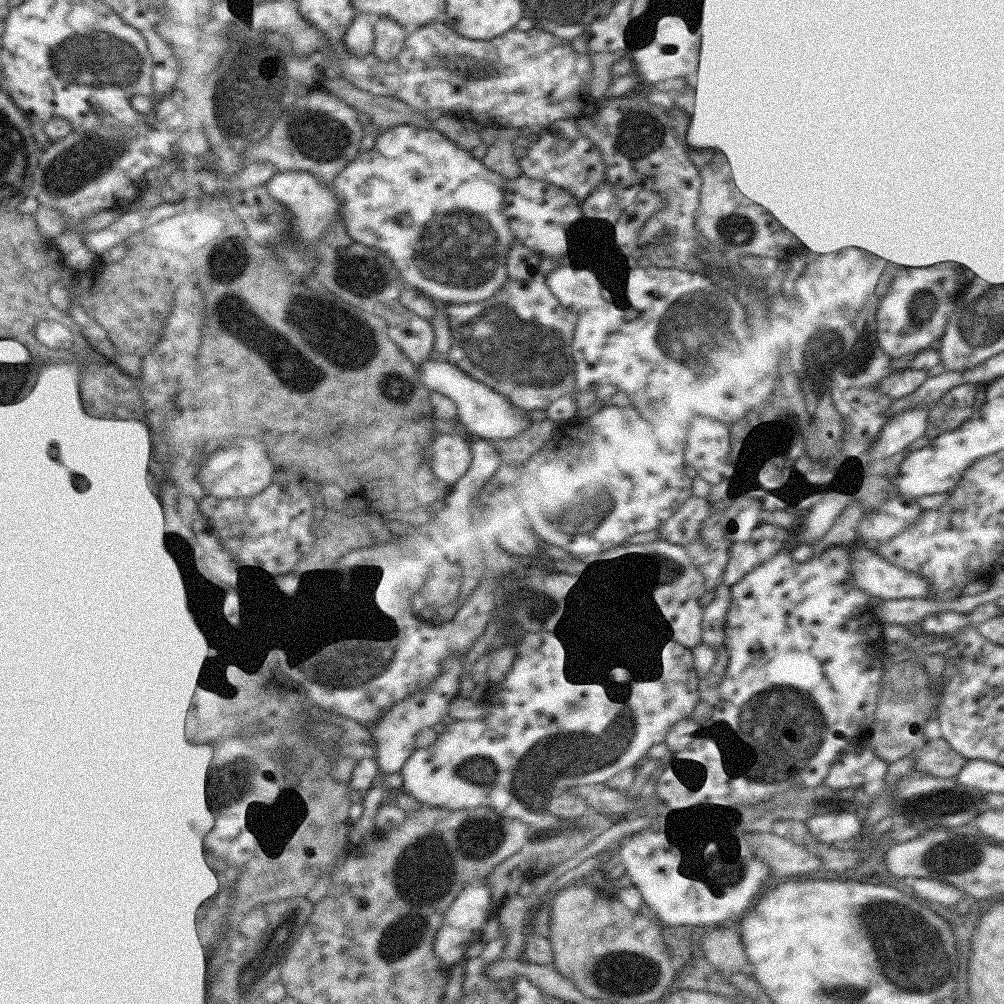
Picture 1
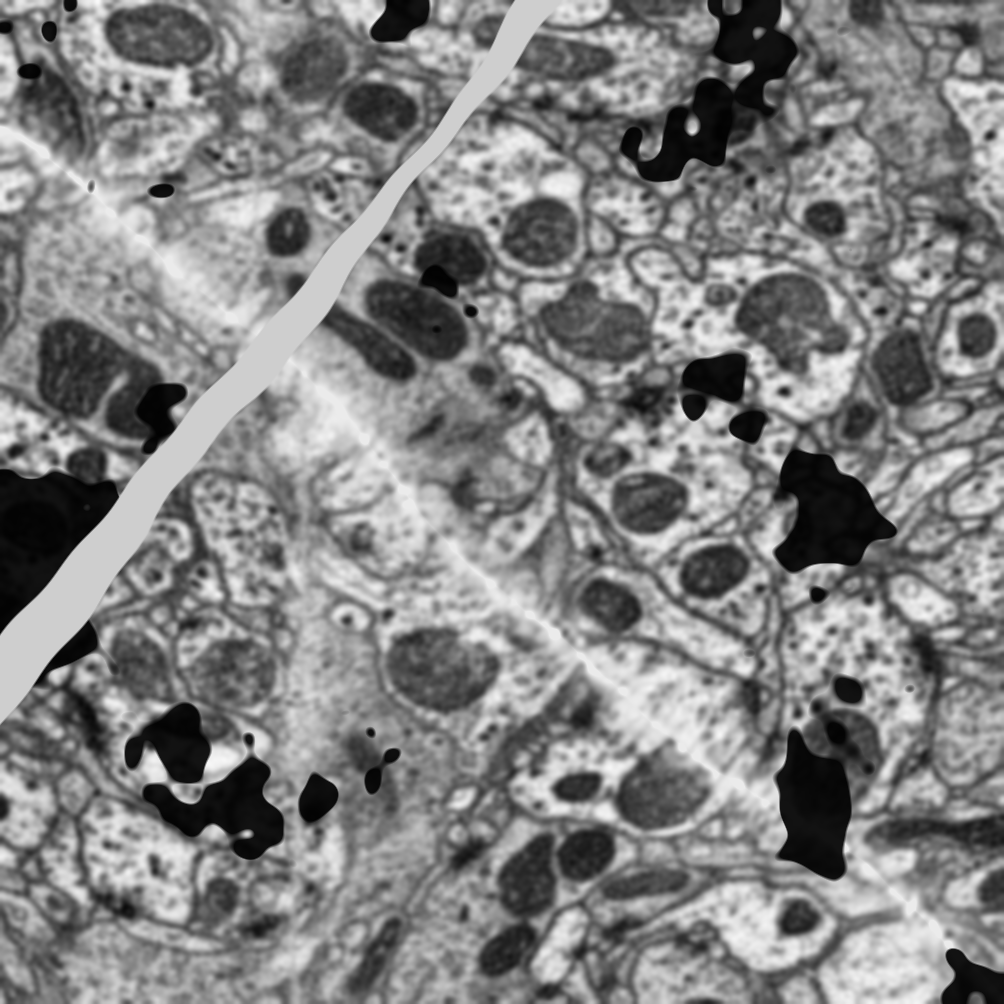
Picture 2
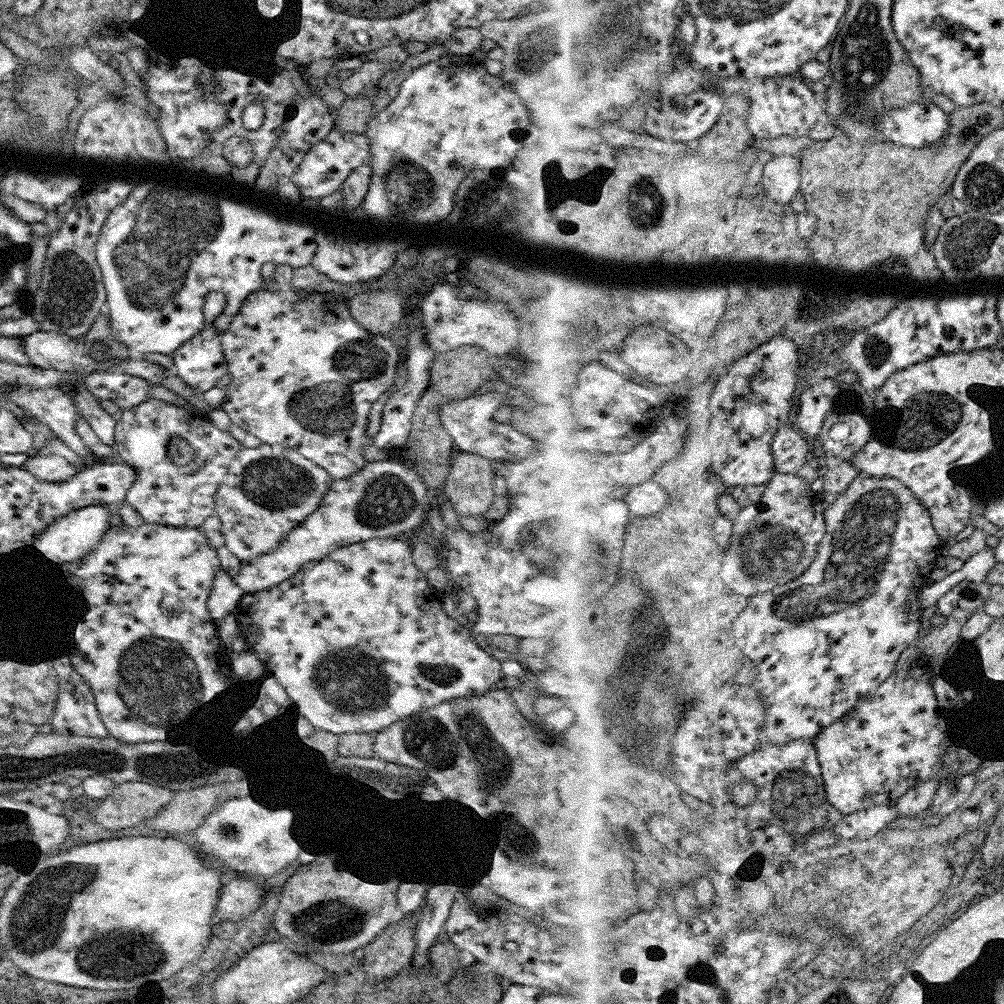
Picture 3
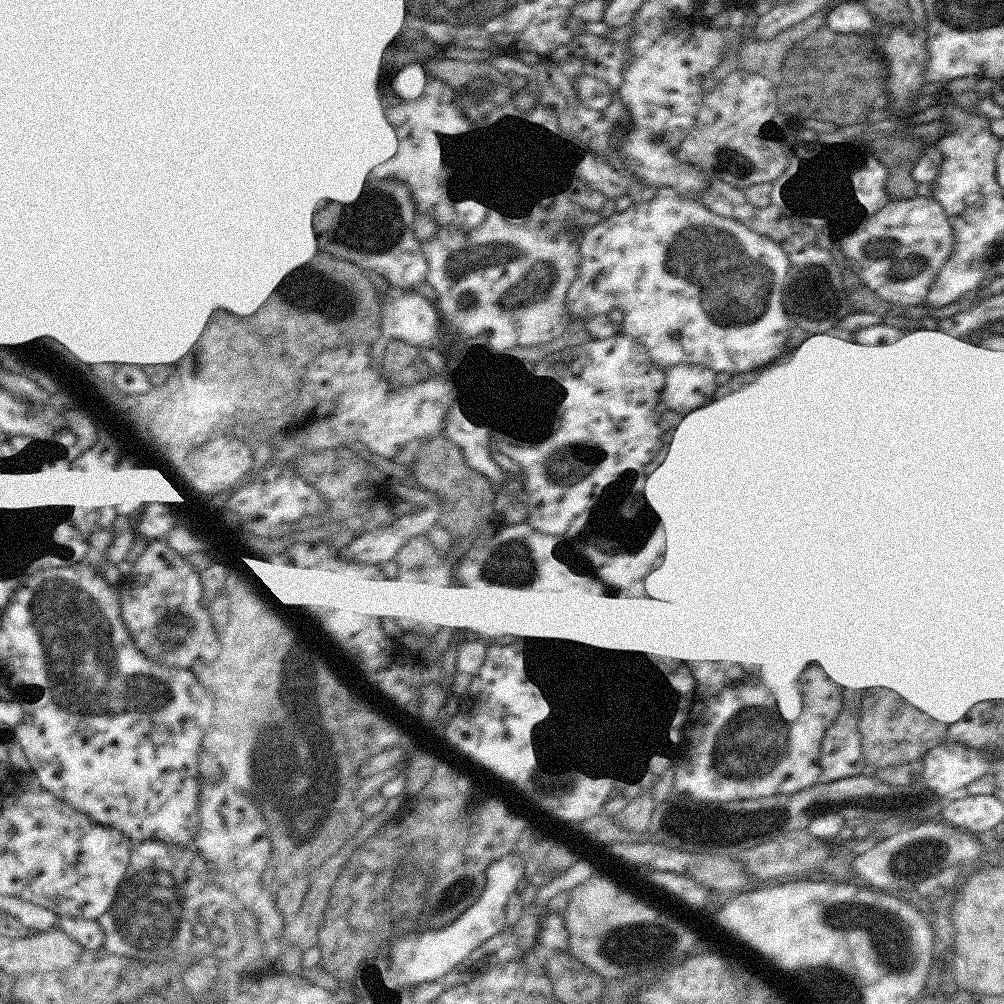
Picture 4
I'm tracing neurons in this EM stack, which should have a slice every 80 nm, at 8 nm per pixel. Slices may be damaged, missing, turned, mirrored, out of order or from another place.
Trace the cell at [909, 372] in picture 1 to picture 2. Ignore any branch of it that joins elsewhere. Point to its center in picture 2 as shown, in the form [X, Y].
[932, 417]

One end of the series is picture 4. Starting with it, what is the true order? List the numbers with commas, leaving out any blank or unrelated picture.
4, 3, 2, 1

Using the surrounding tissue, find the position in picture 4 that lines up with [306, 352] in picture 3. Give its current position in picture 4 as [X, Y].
[588, 403]

